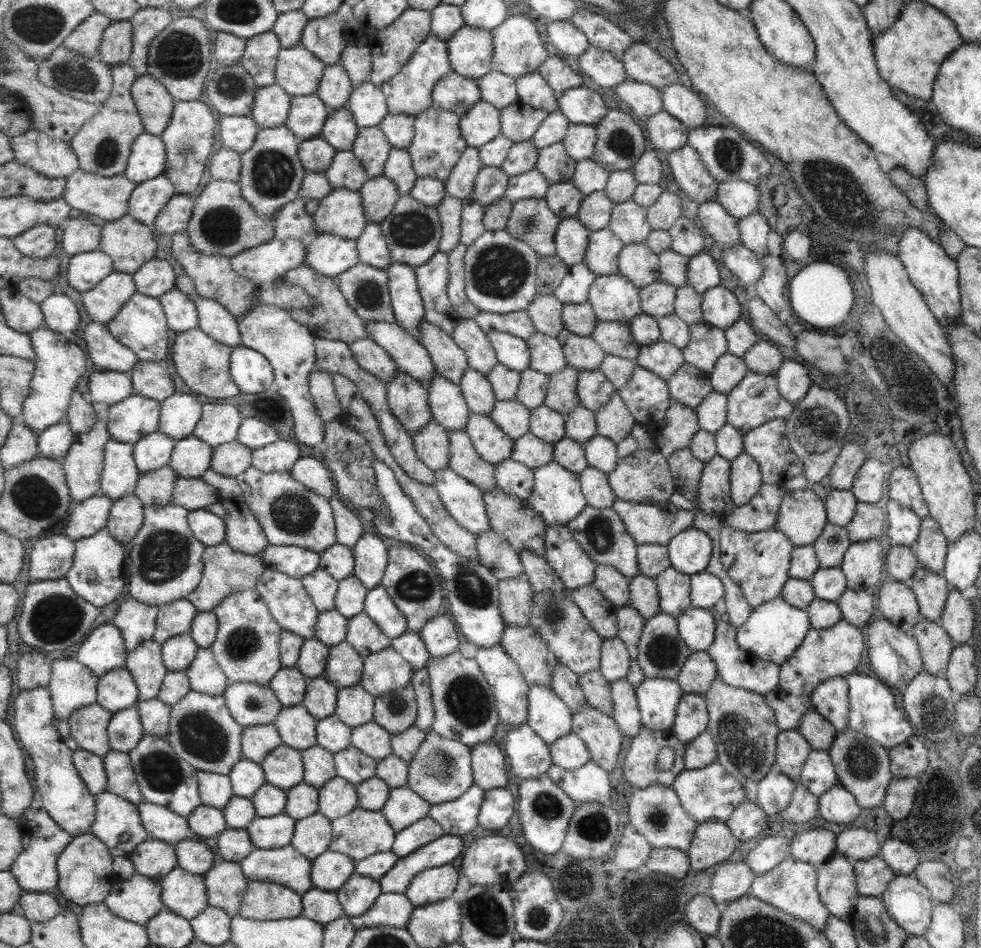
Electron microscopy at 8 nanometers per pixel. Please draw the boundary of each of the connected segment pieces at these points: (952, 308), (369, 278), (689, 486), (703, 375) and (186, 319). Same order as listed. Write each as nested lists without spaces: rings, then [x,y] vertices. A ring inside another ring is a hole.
[[[903,229],[897,243],[896,257],[905,267],[911,284],[920,292],[933,318],[943,327],[951,321],[957,321],[959,316],[959,287],[957,286],[958,270],[954,259],[933,242],[921,229]]]
[[[360,262],[335,278],[349,306],[364,321],[396,322],[388,270]]]
[[[689,448],[673,453],[668,462],[673,471],[673,478],[675,478],[678,485],[676,492],[693,502],[693,504],[698,504],[696,499],[704,462],[693,457]]]
[[[686,362],[668,380],[668,385],[673,400],[689,405],[694,410],[712,391],[709,372],[689,366]]]
[[[178,288],[166,292],[158,298],[169,317],[169,326],[178,333],[200,328],[200,316],[197,305]]]

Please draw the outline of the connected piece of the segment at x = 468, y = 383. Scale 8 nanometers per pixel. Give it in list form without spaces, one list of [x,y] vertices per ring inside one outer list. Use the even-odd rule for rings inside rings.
[[[469,366],[460,385],[468,401],[470,412],[492,414],[498,400],[487,375]]]

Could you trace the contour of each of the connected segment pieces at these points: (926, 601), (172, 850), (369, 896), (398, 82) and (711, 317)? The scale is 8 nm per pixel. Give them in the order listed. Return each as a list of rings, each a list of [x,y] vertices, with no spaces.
[[[917,567],[911,575],[911,590],[922,618],[939,623],[949,585],[940,572]]]
[[[150,838],[141,843],[129,858],[136,872],[157,879],[178,866],[176,847],[159,839]]]
[[[358,872],[353,873],[336,893],[344,912],[351,918],[365,915],[383,894],[379,880]]]
[[[433,33],[416,50],[416,54],[401,69],[401,72],[380,86],[385,97],[388,98],[390,113],[419,115],[429,111],[429,108],[434,107],[433,90],[436,88],[436,84],[451,71],[453,71],[453,67],[448,42]]]
[[[717,285],[701,293],[703,302],[700,304],[703,310],[703,319],[717,328],[726,329],[737,322],[741,308],[733,293],[729,289]]]

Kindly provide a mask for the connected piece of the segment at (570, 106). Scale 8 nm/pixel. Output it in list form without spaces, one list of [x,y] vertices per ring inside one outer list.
[[[584,86],[565,90],[561,99],[557,100],[559,112],[563,113],[571,123],[596,126],[608,114],[610,103],[601,98],[599,92]]]

